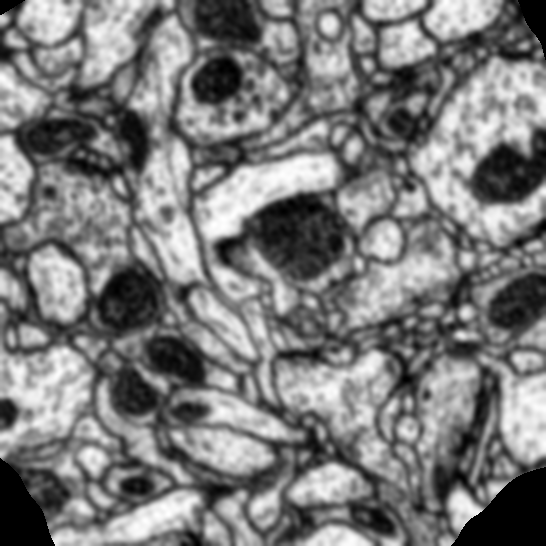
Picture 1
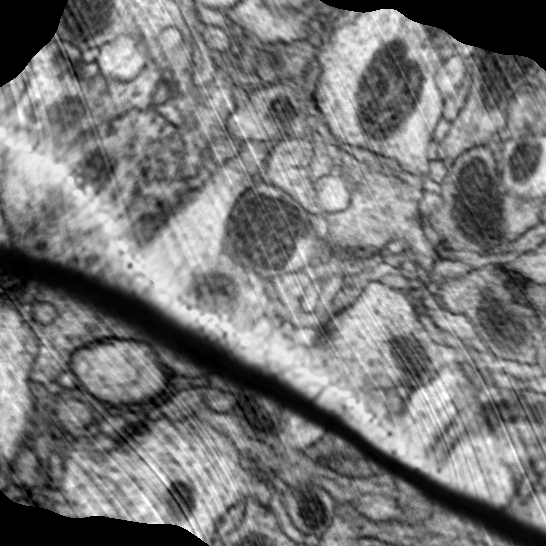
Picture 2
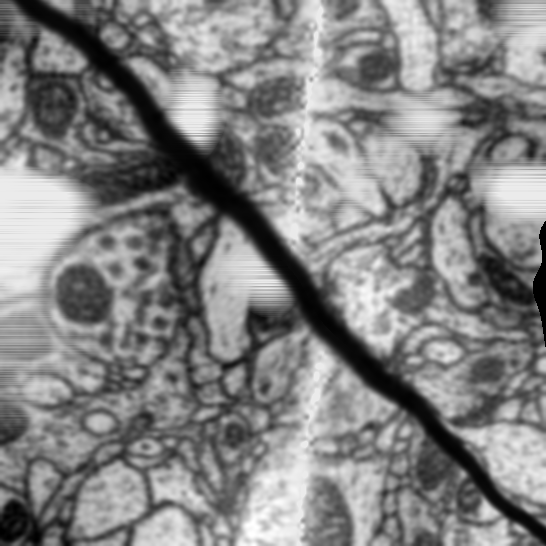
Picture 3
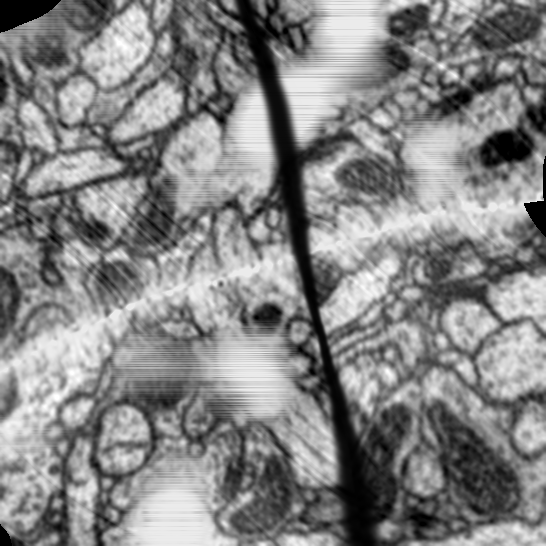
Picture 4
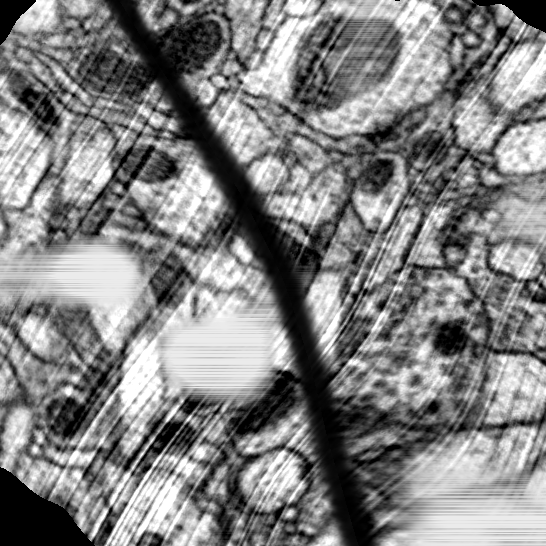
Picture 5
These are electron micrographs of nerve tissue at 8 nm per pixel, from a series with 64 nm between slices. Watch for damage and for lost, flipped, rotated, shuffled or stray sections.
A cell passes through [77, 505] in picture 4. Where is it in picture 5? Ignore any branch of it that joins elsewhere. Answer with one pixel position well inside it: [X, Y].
[259, 544]

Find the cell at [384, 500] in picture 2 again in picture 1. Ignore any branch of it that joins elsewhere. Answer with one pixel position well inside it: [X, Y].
[216, 531]

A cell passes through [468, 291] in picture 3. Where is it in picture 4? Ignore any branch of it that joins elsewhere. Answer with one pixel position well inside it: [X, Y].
[165, 103]

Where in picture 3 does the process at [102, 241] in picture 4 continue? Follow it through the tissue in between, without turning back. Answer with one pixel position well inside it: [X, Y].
[398, 167]

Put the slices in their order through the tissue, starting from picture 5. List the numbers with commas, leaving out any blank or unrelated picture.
5, 2, 3, 1, 4

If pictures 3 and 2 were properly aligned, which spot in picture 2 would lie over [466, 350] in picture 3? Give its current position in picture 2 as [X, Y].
[474, 336]

